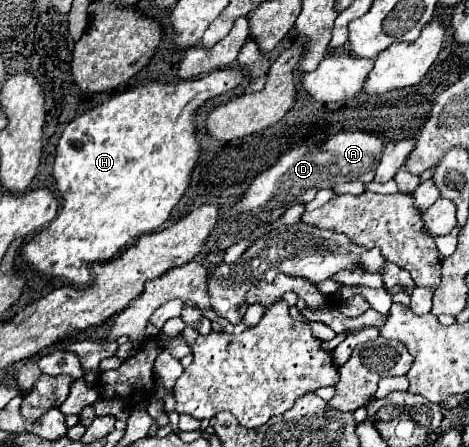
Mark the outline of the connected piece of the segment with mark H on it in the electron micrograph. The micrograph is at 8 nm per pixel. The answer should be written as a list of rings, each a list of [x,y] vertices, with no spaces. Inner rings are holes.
[[[227,68],[215,70],[195,80],[153,80],[133,90],[115,94],[111,100],[69,122],[63,136],[59,138],[53,164],[53,178],[61,196],[61,210],[49,226],[45,226],[23,246],[23,260],[31,262],[31,268],[39,274],[59,276],[75,286],[85,286],[91,280],[93,264],[113,260],[127,244],[157,230],[169,218],[171,210],[191,184],[191,172],[201,152],[195,130],[197,110],[207,100],[235,90],[243,78],[245,74],[241,70]]]

